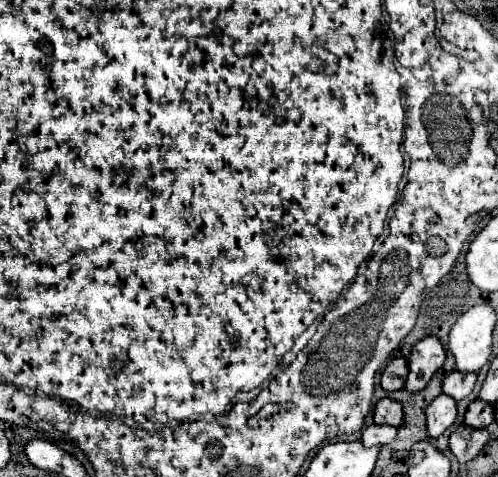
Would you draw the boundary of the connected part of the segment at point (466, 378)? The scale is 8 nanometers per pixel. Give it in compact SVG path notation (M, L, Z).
M452 372L444 378L442 392L452 396L456 402L460 402L462 398L466 398L472 392L474 384L476 384L476 374L456 374L456 372Z

